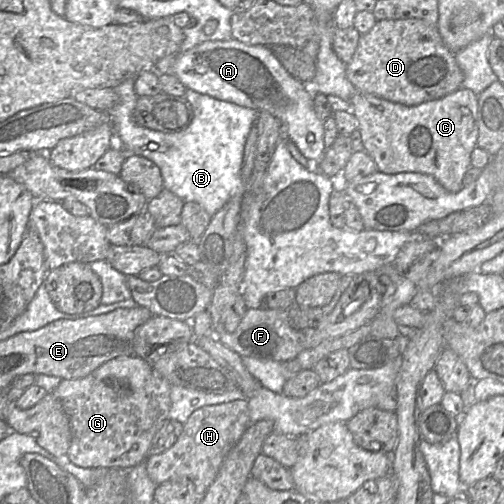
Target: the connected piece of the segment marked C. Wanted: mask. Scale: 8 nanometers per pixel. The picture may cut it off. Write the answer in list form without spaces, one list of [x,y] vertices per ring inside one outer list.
[[[460,87],[442,98],[414,106],[395,103],[372,94],[356,92],[350,99],[350,109],[357,120],[357,129],[360,132],[364,150],[375,161],[377,170],[387,174],[423,173],[435,178],[450,192],[458,192],[464,187],[463,177],[471,166],[470,157],[477,146],[478,138],[478,96],[473,91]]]

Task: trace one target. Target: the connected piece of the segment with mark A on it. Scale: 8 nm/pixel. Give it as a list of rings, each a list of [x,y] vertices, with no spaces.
[[[236,39],[228,41],[206,41],[179,53],[173,65],[175,75],[186,89],[209,95],[218,100],[230,102],[256,111],[266,111],[276,117],[282,126],[282,135],[292,141],[299,151],[310,161],[318,162],[323,156],[323,121],[317,116],[313,104],[313,92],[309,85],[303,84],[290,75],[268,46],[248,45]]]

